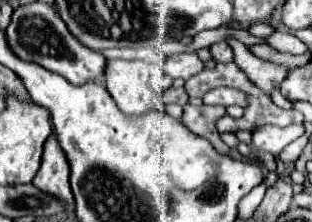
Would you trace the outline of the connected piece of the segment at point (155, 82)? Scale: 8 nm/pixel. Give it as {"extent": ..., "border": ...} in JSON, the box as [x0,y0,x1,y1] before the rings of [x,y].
{"extent":[105,60,171,116],"border":[[[109,60],[107,72],[105,72],[107,90],[113,96],[115,104],[125,116],[141,116],[151,110],[155,110],[155,98],[171,88],[171,78],[161,72],[159,64],[149,64],[143,60]]]}

